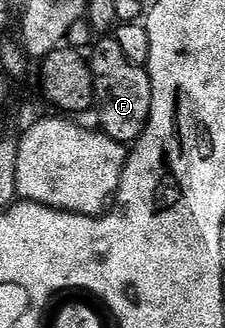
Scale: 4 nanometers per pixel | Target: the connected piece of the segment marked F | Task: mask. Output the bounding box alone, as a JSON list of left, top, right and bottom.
[89,38,152,146]

